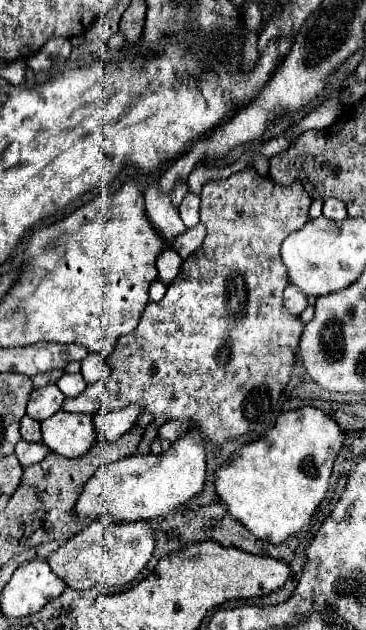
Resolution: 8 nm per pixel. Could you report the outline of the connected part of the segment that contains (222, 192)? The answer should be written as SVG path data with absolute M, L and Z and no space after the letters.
M252 166L226 180L206 182L200 198L200 220L206 224L208 234L198 252L184 260L164 298L148 302L134 332L118 338L108 356L112 374L104 380L108 398L102 411L140 404L144 412L150 412L152 416L180 420L186 426L184 433L196 426L210 444L222 446L226 440L252 430L264 434L276 420L276 404L294 368L294 352L298 350L304 328L300 318L290 316L282 306L286 268L282 268L280 244L290 232L296 232L296 228L306 224L312 198L302 184L294 182L290 186L280 186L274 180L260 176Z

